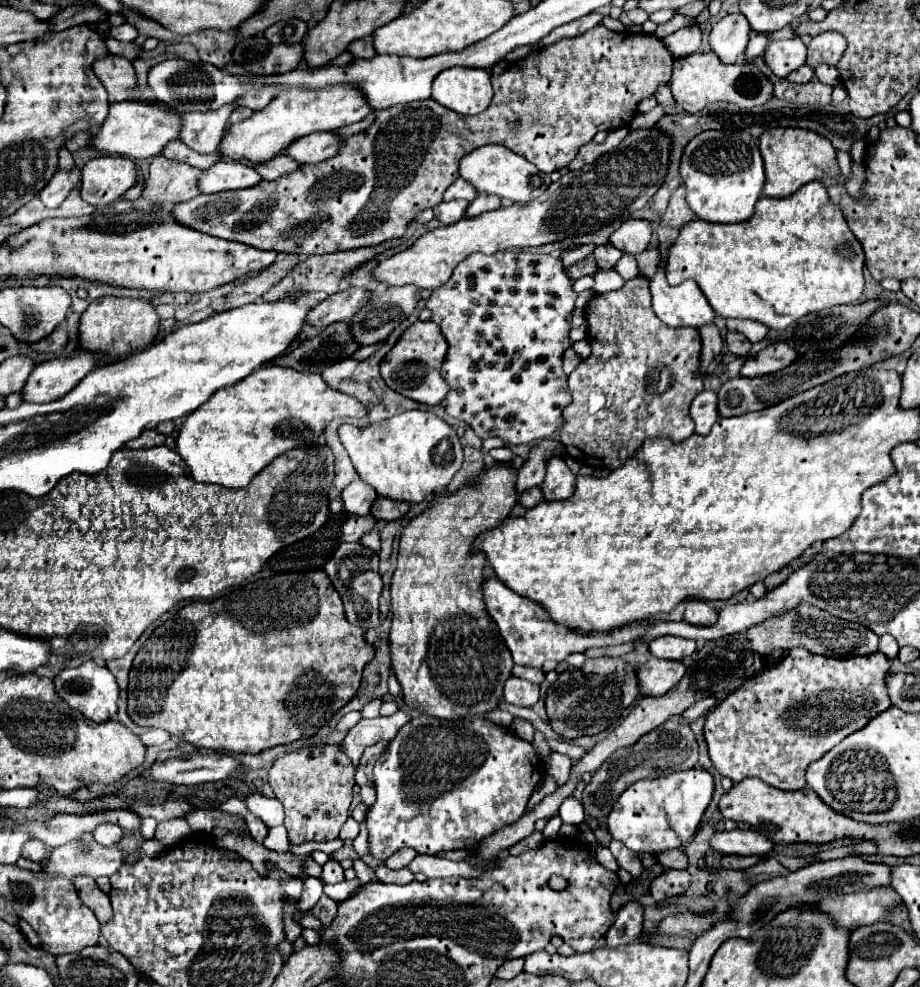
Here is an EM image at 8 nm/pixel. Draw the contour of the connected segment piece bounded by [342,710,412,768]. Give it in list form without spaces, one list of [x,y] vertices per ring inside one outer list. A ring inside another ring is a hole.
[[[398,710],[392,716],[378,716],[374,720],[360,720],[344,738],[342,742],[342,750],[346,752],[346,756],[350,756],[350,762],[354,764],[354,768],[358,768],[362,752],[366,746],[372,746],[380,740],[392,740],[398,732],[400,726],[408,724],[412,718],[408,712]]]

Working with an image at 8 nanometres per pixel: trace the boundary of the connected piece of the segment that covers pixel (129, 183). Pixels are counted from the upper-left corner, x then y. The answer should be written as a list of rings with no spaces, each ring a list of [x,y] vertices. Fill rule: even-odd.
[[[100,156],[82,168],[82,198],[90,204],[112,204],[136,184],[136,166],[126,156]]]

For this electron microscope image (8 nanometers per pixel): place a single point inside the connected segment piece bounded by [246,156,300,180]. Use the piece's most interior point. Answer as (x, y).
(281, 165)

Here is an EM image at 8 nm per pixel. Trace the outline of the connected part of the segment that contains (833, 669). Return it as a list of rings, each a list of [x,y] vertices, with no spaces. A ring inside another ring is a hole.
[[[806,648],[790,650],[782,660],[748,678],[706,716],[704,738],[714,768],[732,782],[740,782],[744,778],[760,778],[768,786],[780,790],[804,788],[804,772],[810,762],[822,758],[830,748],[840,744],[840,740],[864,728],[874,716],[886,712],[886,708],[892,706],[890,696],[886,696],[888,674],[890,662],[880,650],[854,658],[820,656]]]

